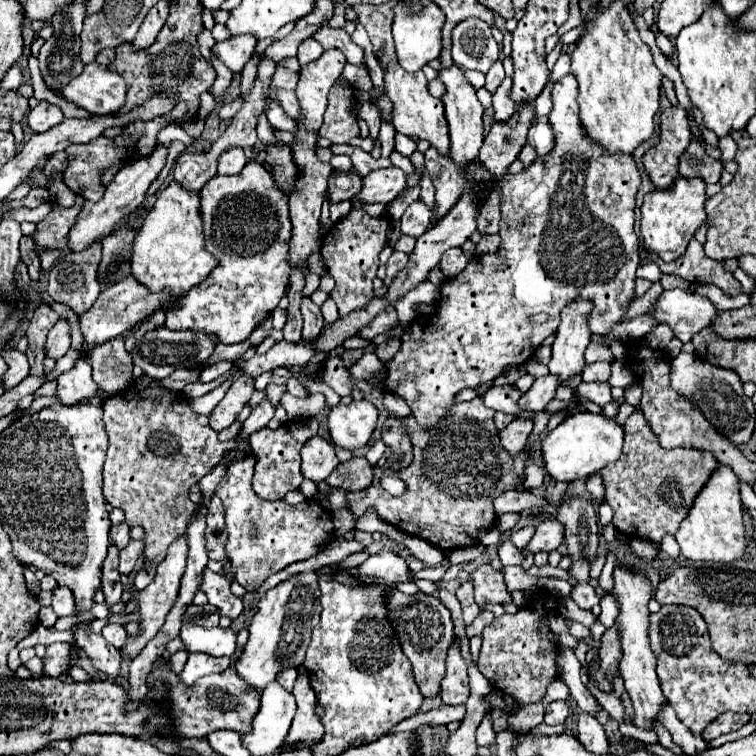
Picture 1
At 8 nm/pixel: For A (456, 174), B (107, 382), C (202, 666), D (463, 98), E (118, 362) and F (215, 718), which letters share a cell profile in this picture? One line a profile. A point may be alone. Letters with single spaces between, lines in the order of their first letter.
A D
B E
C
F

